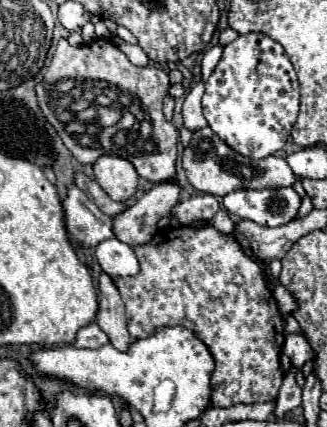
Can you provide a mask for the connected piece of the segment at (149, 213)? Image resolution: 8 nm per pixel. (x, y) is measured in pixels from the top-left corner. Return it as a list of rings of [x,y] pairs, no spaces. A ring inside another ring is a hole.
[[[175,180],[157,182],[133,206],[127,206],[113,218],[113,234],[117,240],[135,246],[151,242],[157,232],[157,220],[171,212],[179,200],[179,184]]]

